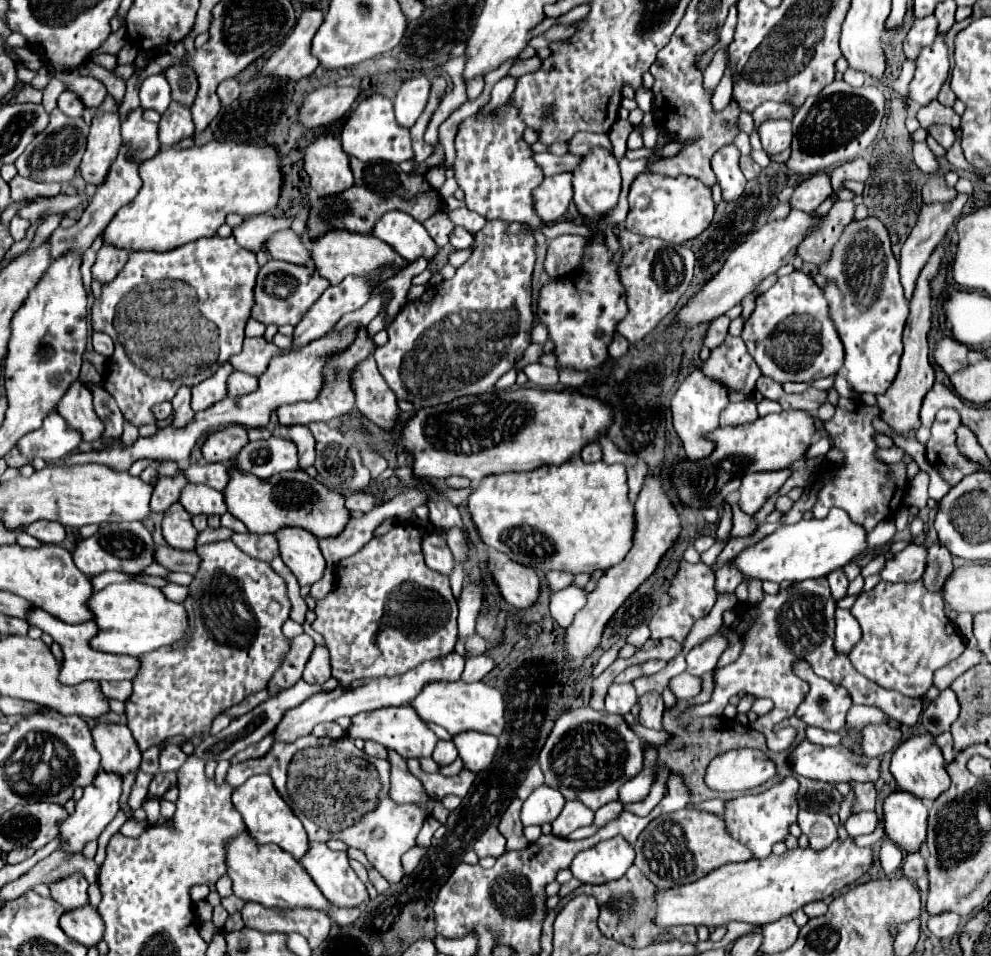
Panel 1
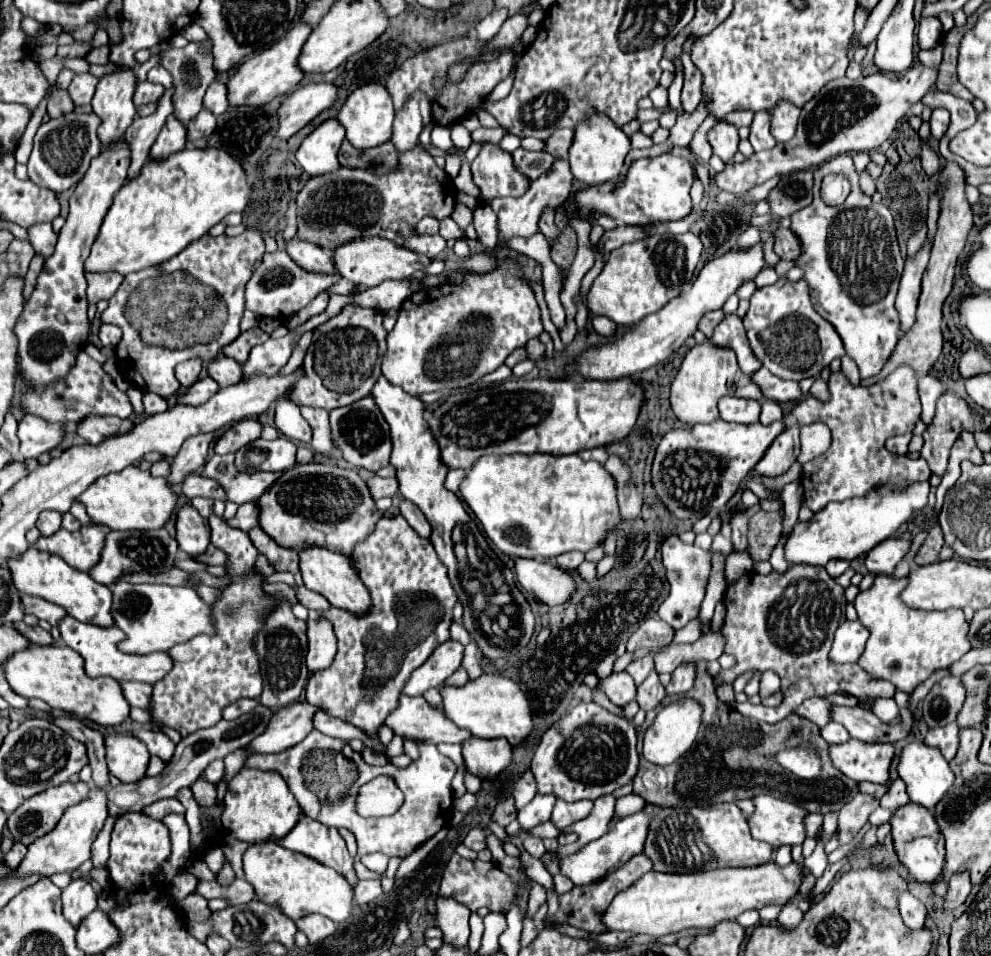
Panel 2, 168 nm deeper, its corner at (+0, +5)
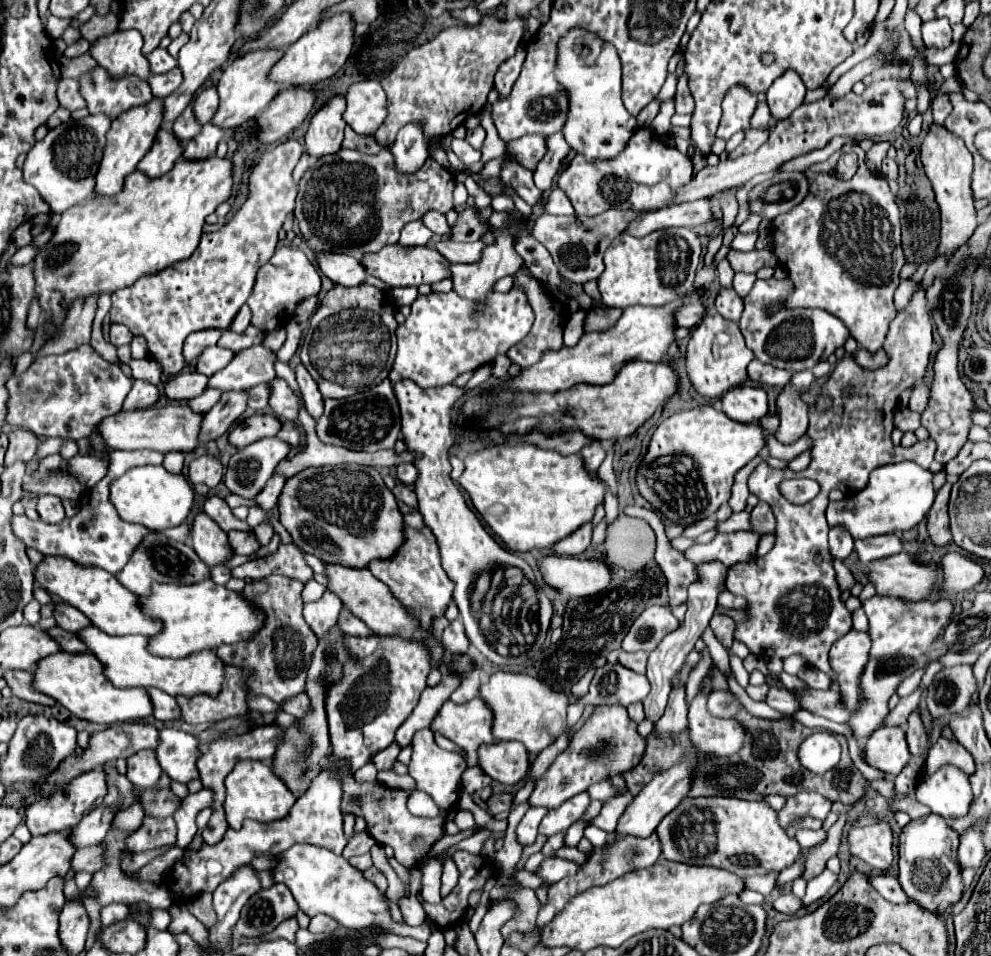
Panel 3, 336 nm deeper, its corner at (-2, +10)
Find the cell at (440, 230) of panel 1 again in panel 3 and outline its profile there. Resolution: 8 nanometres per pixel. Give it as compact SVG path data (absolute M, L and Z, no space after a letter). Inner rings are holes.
M411 222L405 224L399 236L399 244L401 246L425 246L429 244L429 240L433 238L433 232L427 232L427 228L423 228L423 222Z

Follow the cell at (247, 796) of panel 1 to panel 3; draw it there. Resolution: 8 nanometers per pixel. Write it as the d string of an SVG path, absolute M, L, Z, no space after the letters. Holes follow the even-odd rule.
M243 760L235 764L231 774L225 778L225 786L227 786L227 798L225 798L227 822L231 828L241 828L243 820L247 818L257 820L257 822L281 820L283 816L287 816L287 812L295 804L295 796L287 792L287 786L283 784L283 780L275 778L271 772L271 766L265 762Z

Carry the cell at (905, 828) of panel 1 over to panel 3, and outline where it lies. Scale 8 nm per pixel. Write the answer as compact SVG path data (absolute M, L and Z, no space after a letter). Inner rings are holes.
M937 814L919 818L919 820L911 820L903 828L901 838L899 838L899 884L911 902L919 904L921 908L929 912L943 914L949 906L961 900L965 886L961 880L961 866L957 862L957 846L959 846L959 834Z

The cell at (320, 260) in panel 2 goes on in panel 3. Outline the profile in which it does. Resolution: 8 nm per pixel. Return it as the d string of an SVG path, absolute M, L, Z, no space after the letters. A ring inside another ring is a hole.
M325 252L323 256L317 256L319 268L321 272L333 282L333 284L341 284L341 286L359 286L367 280L367 270L365 266L347 254L331 254Z

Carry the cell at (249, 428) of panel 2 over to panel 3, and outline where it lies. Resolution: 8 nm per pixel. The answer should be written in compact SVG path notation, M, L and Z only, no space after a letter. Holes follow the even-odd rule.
M255 414L251 418L241 420L233 432L229 434L229 442L237 448L245 448L261 438L271 438L277 436L277 432L281 430L281 424L277 420L277 416L273 414Z

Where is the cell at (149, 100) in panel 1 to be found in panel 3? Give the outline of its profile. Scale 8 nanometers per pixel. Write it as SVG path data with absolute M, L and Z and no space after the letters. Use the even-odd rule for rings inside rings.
M155 48L149 56L147 56L149 64L151 64L151 72L153 74L165 74L171 68L177 66L177 60L165 50L165 48Z

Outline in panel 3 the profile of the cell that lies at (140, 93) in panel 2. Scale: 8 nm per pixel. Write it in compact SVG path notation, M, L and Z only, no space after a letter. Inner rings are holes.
M175 66L171 72L161 74L161 76L151 74L149 80L151 80L153 96L163 96L163 98L165 98L165 96L169 96L171 92L175 92L175 90L181 86L181 82L183 82L183 72L181 72L179 66Z

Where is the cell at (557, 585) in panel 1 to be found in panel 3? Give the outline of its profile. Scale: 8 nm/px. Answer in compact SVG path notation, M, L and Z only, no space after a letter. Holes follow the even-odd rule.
M587 522L569 536L565 536L563 540L559 540L559 544L553 544L553 552L563 556L579 556L589 548L591 534L593 534L593 524Z

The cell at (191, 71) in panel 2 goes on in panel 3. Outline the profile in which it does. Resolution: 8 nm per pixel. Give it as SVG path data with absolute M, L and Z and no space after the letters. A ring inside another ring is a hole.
M191 104L185 108L185 112L173 122L173 132L181 142L187 142L191 138L195 138L201 132L201 124L195 120L193 112L191 112Z

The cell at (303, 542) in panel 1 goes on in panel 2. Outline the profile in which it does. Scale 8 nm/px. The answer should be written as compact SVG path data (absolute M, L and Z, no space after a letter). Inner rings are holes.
M311 545L311 547L305 547L303 551L299 551L299 569L303 575L305 587L325 595L325 599L333 607L341 607L351 613L365 613L365 609L369 609L369 591L361 583L349 557L323 549L323 547L317 547L317 545Z

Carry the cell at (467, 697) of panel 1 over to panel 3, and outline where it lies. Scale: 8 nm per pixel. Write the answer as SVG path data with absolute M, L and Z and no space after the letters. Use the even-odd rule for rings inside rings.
M590 668L586 674L571 686L569 692L555 690L551 684L547 684L541 678L533 678L527 674L513 674L513 672L495 672L487 684L481 686L481 696L487 700L495 714L495 724L493 724L493 736L497 740L509 742L517 740L523 742L529 754L537 756L543 748L551 746L561 734L567 732L567 706L571 704L573 698L581 698L588 692L589 685L595 669Z

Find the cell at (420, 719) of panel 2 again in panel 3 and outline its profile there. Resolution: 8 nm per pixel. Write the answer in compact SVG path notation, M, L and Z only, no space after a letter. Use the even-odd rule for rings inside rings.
M475 698L469 704L453 704L447 700L431 724L431 730L441 732L445 738L455 742L467 758L467 766L477 764L477 750L481 744L495 744L491 732L493 714L483 698Z

